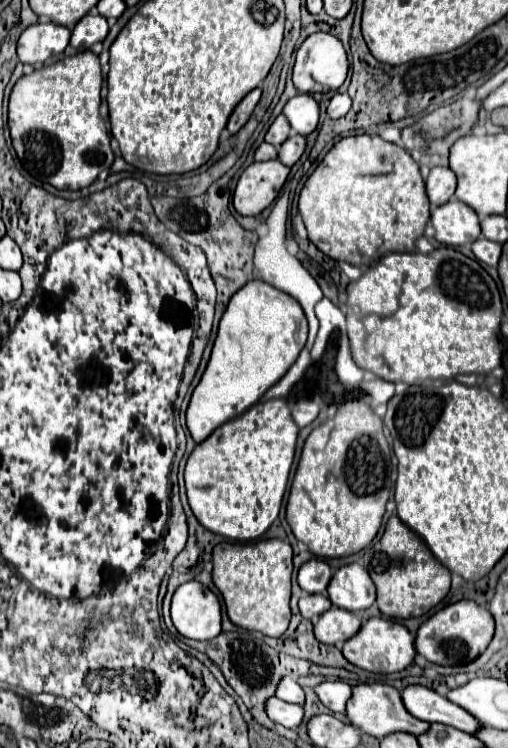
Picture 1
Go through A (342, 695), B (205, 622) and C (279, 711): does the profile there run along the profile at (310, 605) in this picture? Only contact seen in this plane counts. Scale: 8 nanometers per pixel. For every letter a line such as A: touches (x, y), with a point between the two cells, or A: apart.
A: apart
B: apart
C: apart

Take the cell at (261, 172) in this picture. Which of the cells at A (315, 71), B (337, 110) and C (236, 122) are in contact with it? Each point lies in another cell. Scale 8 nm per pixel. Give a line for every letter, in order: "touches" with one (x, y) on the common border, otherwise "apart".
A: apart
B: apart
C: apart

